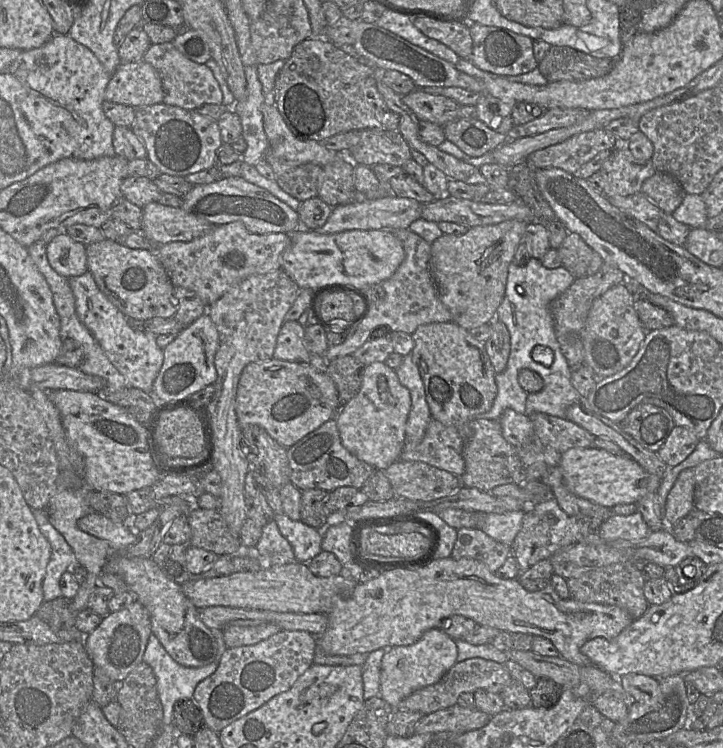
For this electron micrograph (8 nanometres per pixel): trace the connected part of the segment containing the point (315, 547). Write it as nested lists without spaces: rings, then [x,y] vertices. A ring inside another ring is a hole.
[[[284,513],[275,514],[274,520],[291,544],[296,561],[308,563],[322,551],[323,529],[312,528],[301,520],[294,521]]]

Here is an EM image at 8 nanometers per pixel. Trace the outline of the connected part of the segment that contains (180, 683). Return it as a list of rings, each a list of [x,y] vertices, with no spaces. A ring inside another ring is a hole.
[[[223,629],[211,630],[213,631],[213,634],[217,641],[216,659],[211,664],[198,668],[185,667],[178,664],[165,650],[157,637],[153,633],[150,634],[144,652],[143,662],[148,664],[152,668],[157,680],[157,691],[163,708],[163,725],[173,723],[173,710],[175,704],[181,700],[194,699],[194,692],[197,685],[217,670],[221,657],[226,651],[227,646],[223,639]]]

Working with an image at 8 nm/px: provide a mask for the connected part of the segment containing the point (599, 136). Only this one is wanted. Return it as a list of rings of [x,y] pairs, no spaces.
[[[603,128],[596,129],[576,134],[561,143],[537,150],[528,155],[526,161],[529,165],[538,169],[559,168],[574,174],[598,153],[606,149],[615,149],[619,144],[618,138],[613,133],[606,131]]]

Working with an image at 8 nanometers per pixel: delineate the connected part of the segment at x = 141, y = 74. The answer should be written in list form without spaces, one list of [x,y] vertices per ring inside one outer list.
[[[145,61],[121,63],[105,91],[105,100],[135,109],[163,103],[164,96],[158,72]]]

